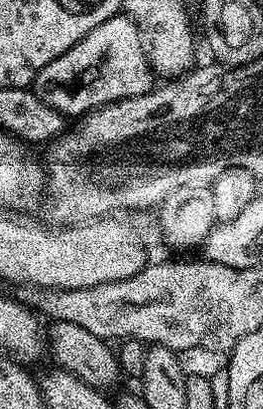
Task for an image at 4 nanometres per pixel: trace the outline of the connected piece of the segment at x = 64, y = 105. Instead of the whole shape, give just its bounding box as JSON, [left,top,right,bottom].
[34,17,156,116]

